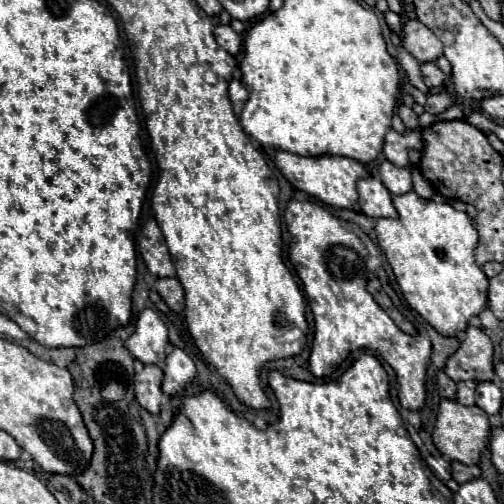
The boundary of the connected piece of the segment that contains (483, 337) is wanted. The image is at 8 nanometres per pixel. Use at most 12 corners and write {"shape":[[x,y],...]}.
{"shape":[[468,327],[448,359],[452,381],[494,381],[494,345]]}

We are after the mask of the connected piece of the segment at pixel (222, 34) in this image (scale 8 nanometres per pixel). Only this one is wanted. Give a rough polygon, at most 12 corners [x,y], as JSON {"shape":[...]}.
{"shape":[[218,25],[214,37],[230,55],[238,55],[242,37],[230,25]]}

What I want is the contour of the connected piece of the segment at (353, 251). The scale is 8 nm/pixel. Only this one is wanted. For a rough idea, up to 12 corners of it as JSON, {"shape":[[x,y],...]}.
{"shape":[[290,201],[290,261],[314,315],[310,371],[378,353],[404,409],[426,401],[428,335],[366,291],[366,235]]}

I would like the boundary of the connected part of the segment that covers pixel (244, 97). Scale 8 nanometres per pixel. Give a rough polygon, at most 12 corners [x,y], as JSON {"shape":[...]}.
{"shape":[[242,81],[230,83],[230,101],[240,117],[248,101],[248,89]]}

